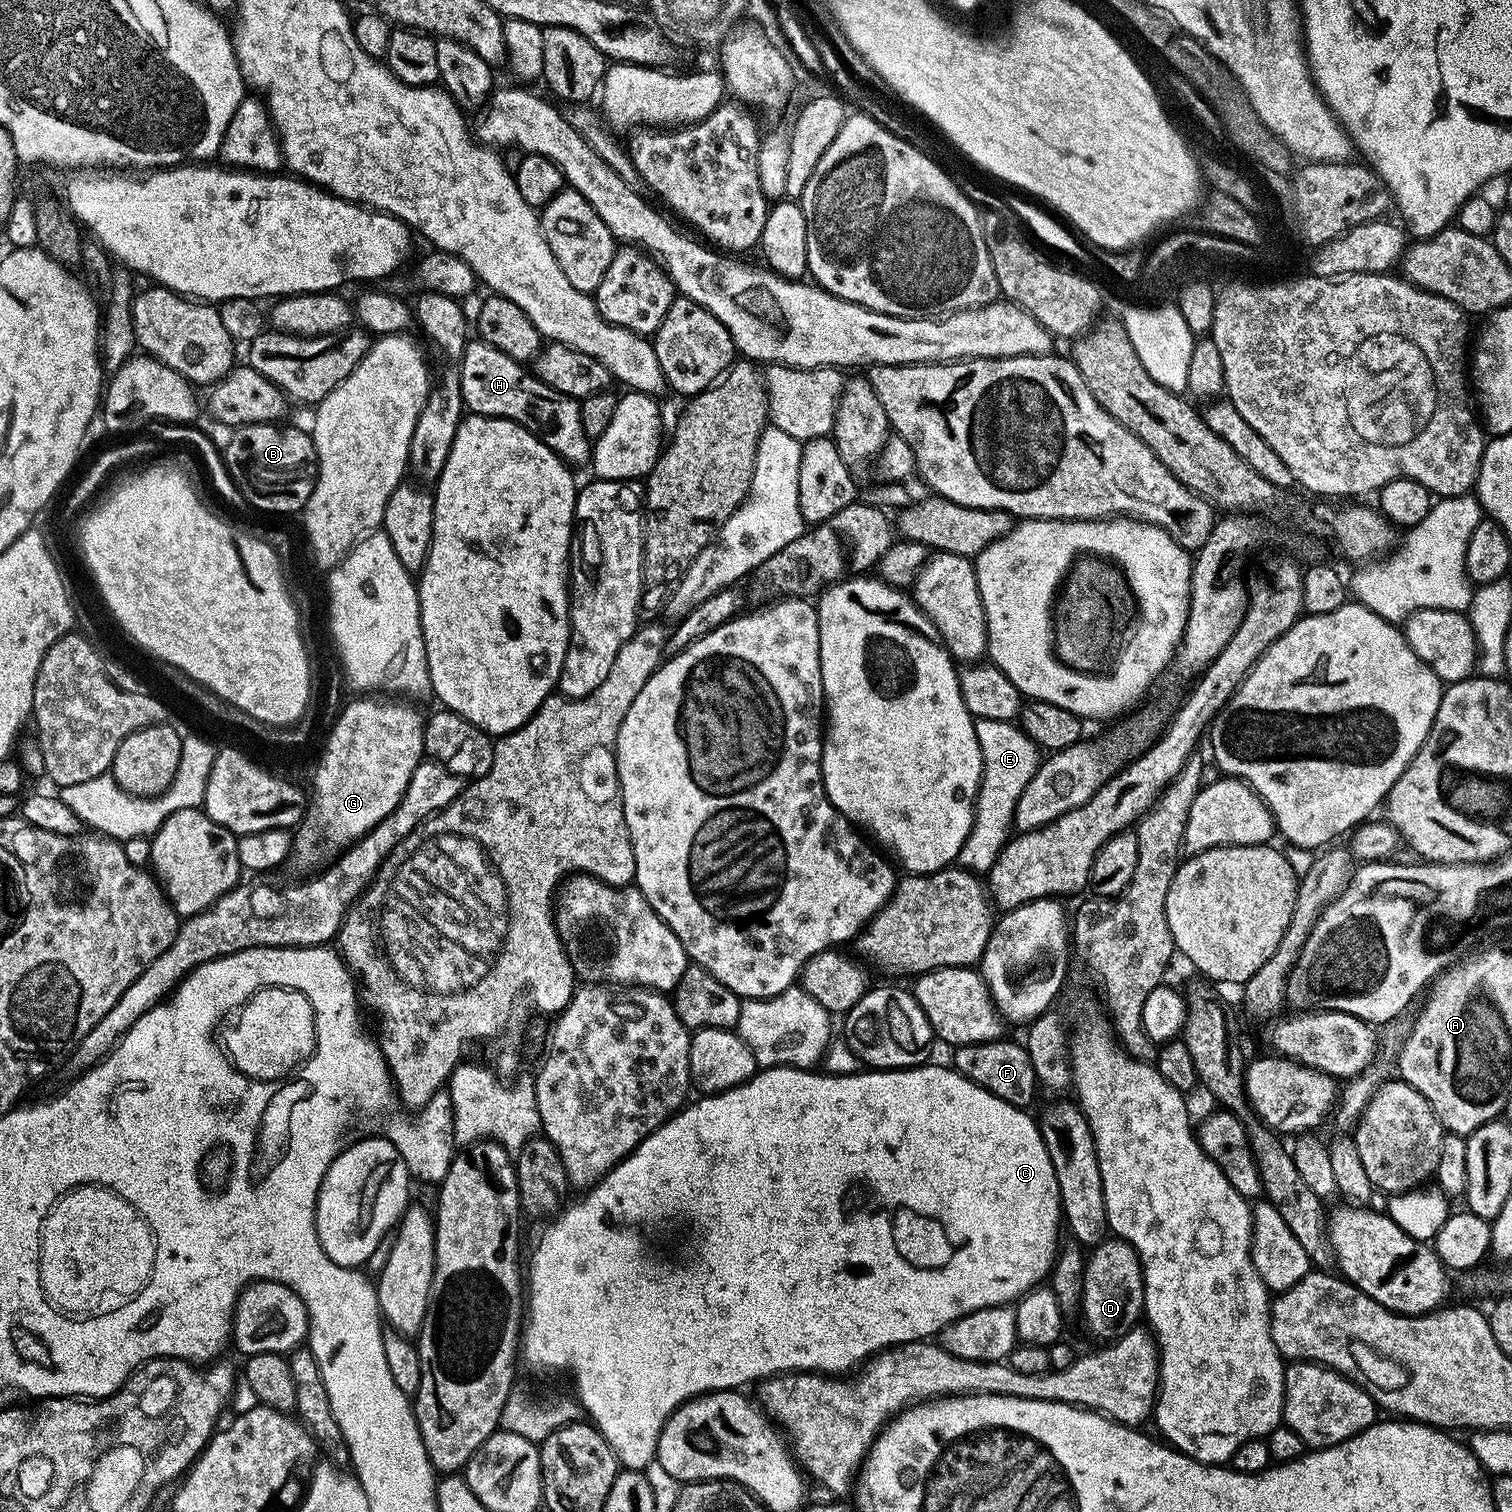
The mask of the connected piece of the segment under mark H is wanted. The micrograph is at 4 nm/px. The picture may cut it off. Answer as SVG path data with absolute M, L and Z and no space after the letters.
M479 338L469 339L464 346L464 357L458 361L460 396L465 409L477 416L497 416L512 420L527 432L533 432L546 446L560 455L569 466L587 465L593 451L593 441L582 426L580 400L560 393L528 372L523 363L510 358L502 350Z

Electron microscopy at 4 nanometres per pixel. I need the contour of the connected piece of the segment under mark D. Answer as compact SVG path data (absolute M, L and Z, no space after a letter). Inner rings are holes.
M1107 1237L1102 1243L1095 1245L1091 1252L1085 1261L1080 1314L1083 1314L1094 1335L1102 1337L1102 1340L1113 1340L1124 1336L1143 1317L1144 1272L1137 1252L1125 1240Z

